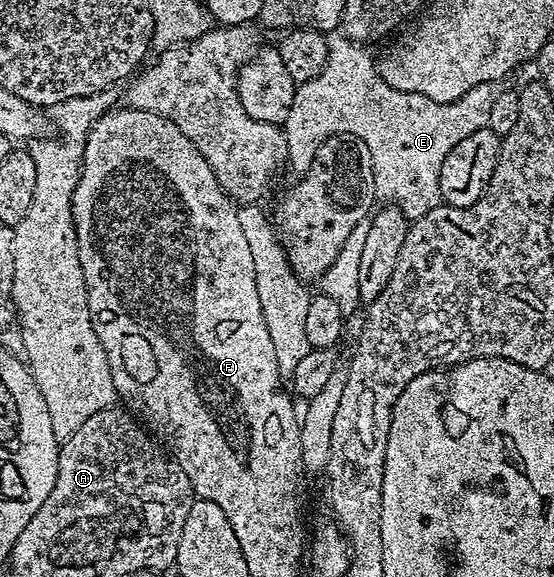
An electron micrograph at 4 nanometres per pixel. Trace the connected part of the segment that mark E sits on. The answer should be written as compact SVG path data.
M333 33L328 36L327 65L323 73L298 86L291 113L287 115L287 121L283 125L289 154L287 167L297 177L303 177L307 169L311 169L311 161L315 161L319 145L334 137L358 139L363 141L363 145L367 145L367 153L371 153L376 198L386 199L389 202L386 204L401 211L406 220L419 219L431 213L431 209L442 206L439 173L443 169L443 161L447 161L447 153L451 153L451 149L455 149L455 145L459 145L465 137L471 137L479 129L488 127L491 108L495 105L495 97L499 91L494 84L484 83L453 103L432 103L421 95L407 95L391 89L379 74L375 59L373 63L372 57L365 50L364 46L346 39L344 34Z

